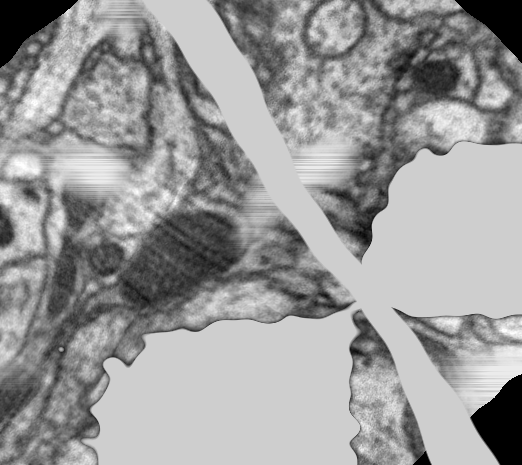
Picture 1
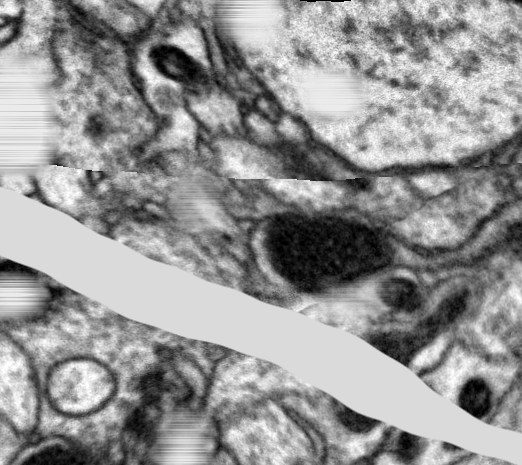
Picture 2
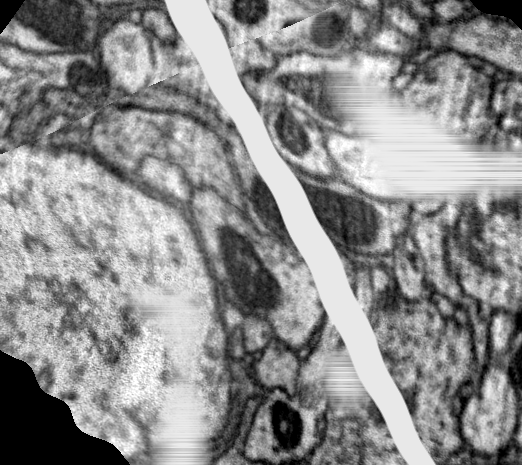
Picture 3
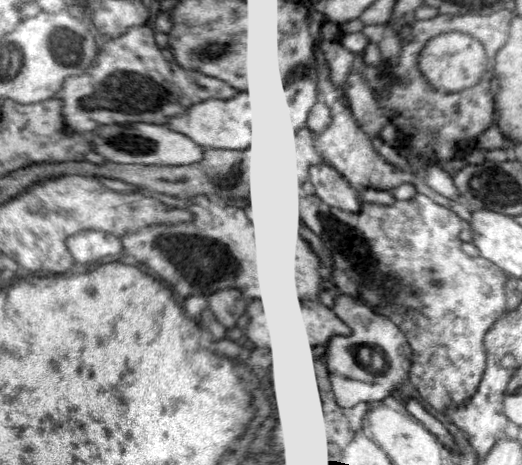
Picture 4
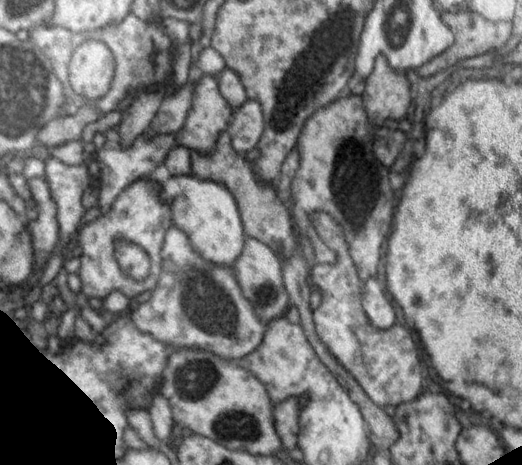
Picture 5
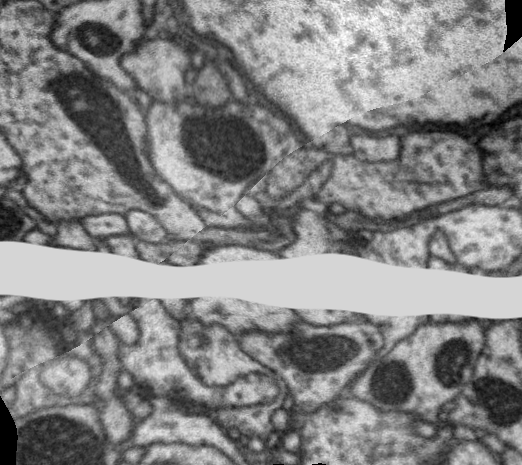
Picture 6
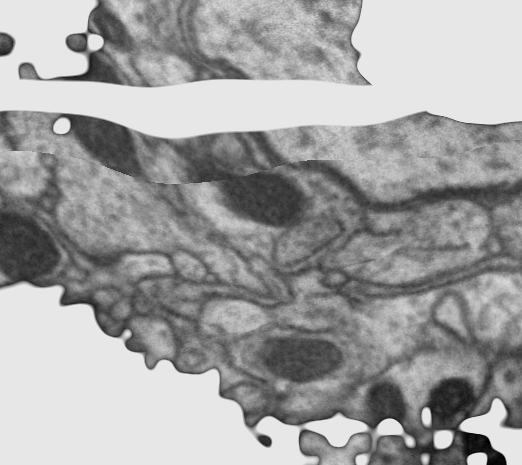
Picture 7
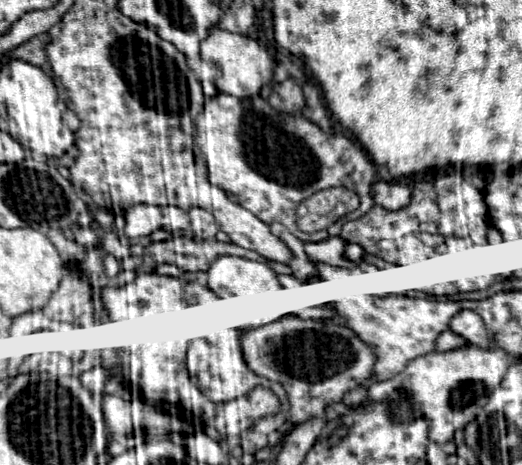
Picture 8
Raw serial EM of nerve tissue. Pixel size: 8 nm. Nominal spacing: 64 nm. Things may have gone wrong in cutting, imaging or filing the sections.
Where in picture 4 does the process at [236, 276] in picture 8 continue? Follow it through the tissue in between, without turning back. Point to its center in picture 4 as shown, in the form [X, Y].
[238, 122]

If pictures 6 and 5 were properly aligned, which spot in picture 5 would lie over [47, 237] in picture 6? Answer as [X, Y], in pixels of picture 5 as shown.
[188, 40]

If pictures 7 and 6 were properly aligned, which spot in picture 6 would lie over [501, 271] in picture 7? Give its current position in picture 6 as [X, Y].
[485, 204]

